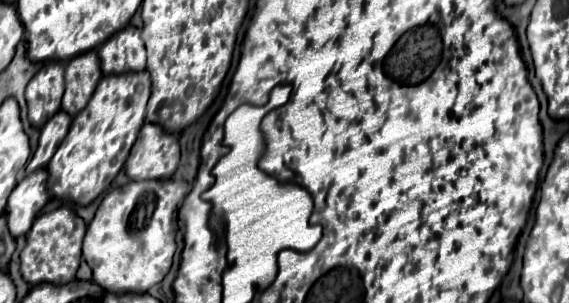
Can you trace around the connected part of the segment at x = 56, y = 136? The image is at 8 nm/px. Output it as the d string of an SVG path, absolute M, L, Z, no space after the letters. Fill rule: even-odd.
M56 112L42 128L42 134L40 134L40 142L38 142L38 148L30 160L30 164L26 166L26 172L34 172L38 168L44 168L50 158L54 156L58 144L64 140L64 136L68 134L68 128L70 128L70 122L72 118L66 114L66 112Z

